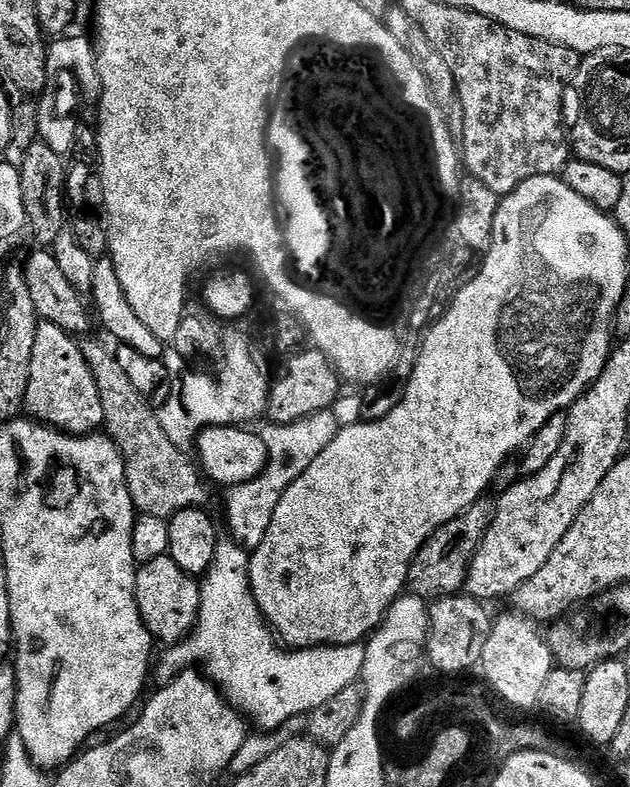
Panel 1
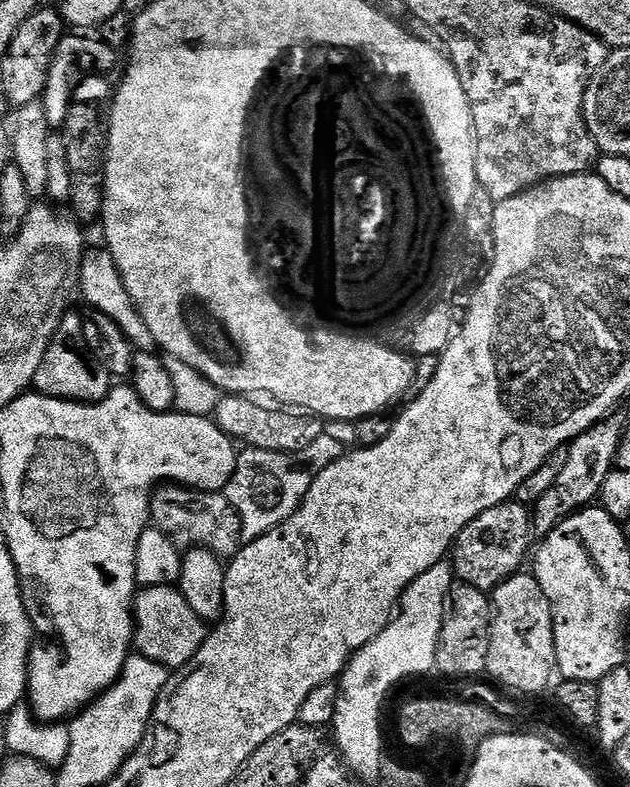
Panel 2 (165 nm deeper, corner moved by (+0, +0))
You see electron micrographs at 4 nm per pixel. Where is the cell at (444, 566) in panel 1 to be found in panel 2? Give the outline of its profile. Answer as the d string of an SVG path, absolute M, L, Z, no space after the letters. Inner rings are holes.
M513 498L504 500L498 506L490 506L490 510L478 514L478 518L466 525L462 534L458 534L452 542L450 563L455 579L459 583L469 584L490 594L502 582L506 582L523 569L520 567L527 556L529 559L532 540L534 544L532 512L529 505L519 504Z

